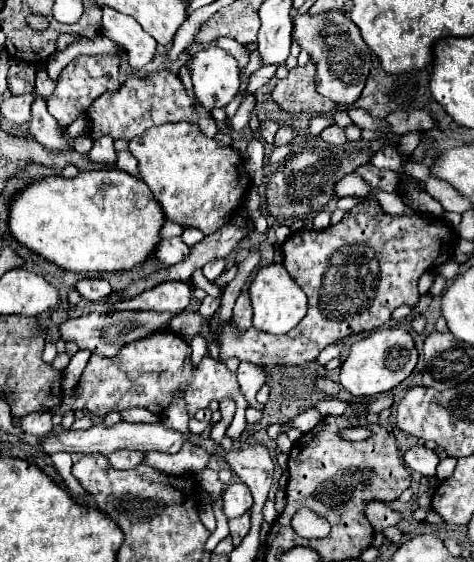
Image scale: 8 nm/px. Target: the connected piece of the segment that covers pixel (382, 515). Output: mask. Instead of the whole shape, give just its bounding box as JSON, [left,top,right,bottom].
[365,502,401,532]

